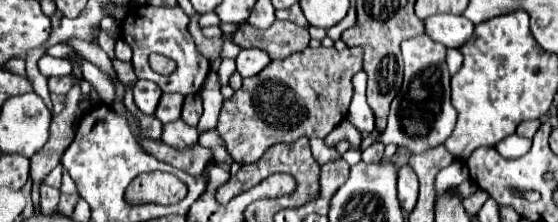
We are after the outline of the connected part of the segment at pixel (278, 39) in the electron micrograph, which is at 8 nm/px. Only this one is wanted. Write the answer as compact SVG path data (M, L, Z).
M276 20L274 26L268 30L260 30L250 26L248 22L242 22L236 30L238 46L260 48L268 52L272 60L282 60L294 52L306 50L308 42L310 42L308 28L296 26L294 22L284 22L284 20Z

